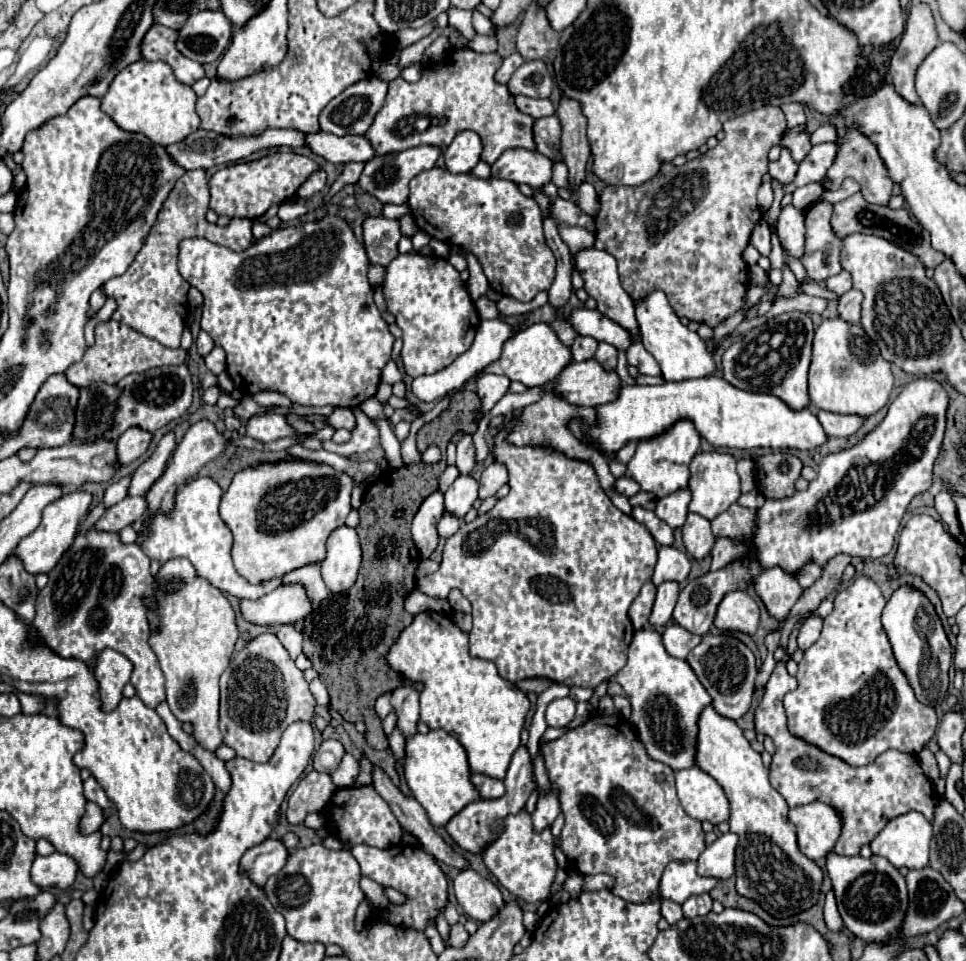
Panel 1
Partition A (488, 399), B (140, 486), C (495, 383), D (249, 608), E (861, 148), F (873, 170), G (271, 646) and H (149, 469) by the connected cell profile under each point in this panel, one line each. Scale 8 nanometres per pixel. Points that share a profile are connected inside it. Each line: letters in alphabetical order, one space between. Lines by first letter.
A C
B H
D
E F
G

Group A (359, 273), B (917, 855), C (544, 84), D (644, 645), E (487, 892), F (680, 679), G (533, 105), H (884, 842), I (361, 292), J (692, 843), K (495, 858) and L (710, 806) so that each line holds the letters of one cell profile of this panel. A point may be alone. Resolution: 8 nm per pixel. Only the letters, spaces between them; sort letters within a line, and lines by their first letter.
A I
B H
C
D F
E
G
J
K
L

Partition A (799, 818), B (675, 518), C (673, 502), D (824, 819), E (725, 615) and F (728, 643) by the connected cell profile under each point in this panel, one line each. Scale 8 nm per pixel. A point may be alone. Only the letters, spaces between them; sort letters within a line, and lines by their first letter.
A D
B C
E
F

